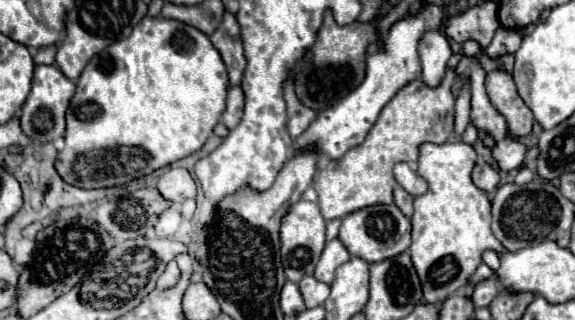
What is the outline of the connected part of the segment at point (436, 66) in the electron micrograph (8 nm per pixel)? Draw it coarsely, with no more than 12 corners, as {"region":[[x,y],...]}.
{"region":[[439,30],[419,40],[421,80],[437,86],[451,46]]}

